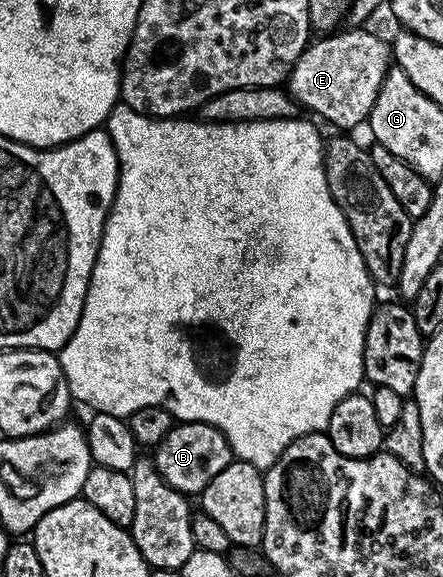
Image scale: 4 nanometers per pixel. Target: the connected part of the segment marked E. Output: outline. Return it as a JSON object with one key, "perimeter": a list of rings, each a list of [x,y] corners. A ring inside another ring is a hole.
{"perimeter":[[[368,28],[348,29],[352,30],[341,29],[339,32],[317,37],[320,39],[317,42],[315,39],[304,49],[302,56],[298,56],[298,60],[292,65],[292,70],[286,79],[288,93],[303,109],[305,106],[310,113],[317,114],[317,116],[312,116],[317,119],[325,118],[332,126],[341,126],[339,129],[344,132],[352,132],[355,126],[363,127],[367,123],[370,112],[378,100],[378,92],[394,62],[389,43],[385,39],[383,42],[378,35],[364,30]]]}

